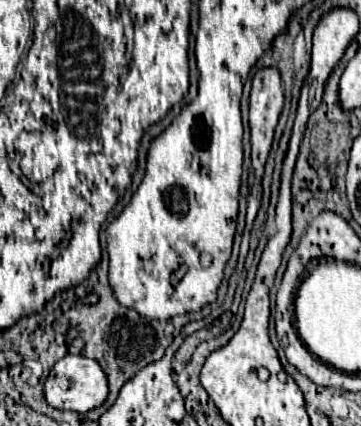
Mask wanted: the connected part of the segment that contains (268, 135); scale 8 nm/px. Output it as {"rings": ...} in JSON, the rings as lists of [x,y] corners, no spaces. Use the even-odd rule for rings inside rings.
{"rings":[[[262,68],[262,70],[258,70],[256,76],[252,79],[250,92],[251,168],[254,170],[254,178],[256,178],[256,188],[260,186],[260,180],[262,180],[264,162],[266,162],[270,146],[272,146],[274,128],[278,124],[282,106],[284,106],[284,92],[282,92],[278,70],[276,68]]]}

